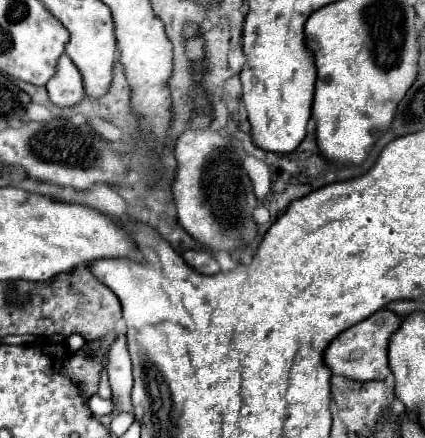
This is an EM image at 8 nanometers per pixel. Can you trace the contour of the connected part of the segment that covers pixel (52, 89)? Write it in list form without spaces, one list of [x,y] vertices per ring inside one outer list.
[[[65,54],[59,58],[59,70],[55,78],[47,82],[47,90],[51,102],[61,108],[71,108],[83,100],[83,80],[79,78],[79,70],[71,66],[71,60]]]

